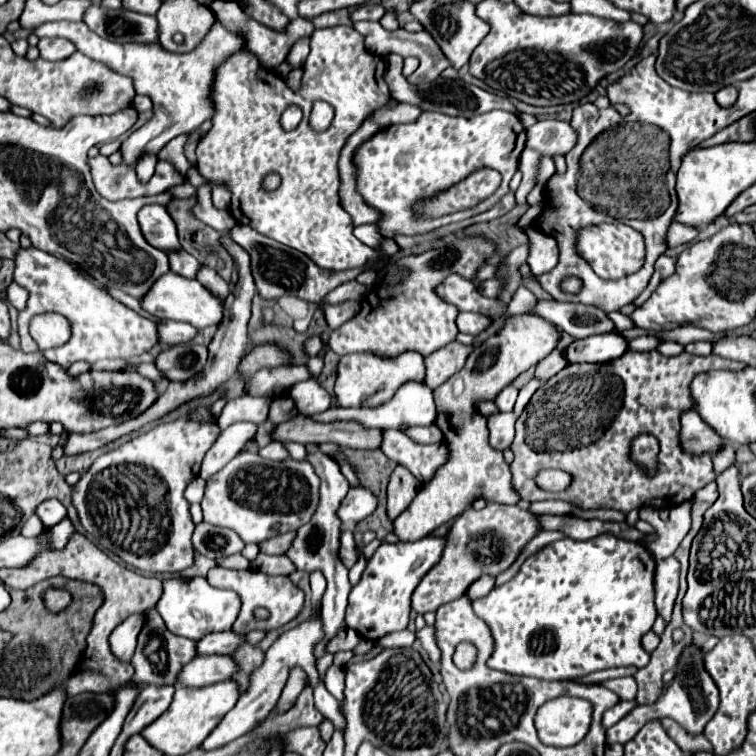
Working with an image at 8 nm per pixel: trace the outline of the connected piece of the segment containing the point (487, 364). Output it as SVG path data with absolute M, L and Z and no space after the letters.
M519 314L507 318L505 326L481 342L465 362L465 368L451 376L445 384L433 390L437 404L435 424L441 428L451 450L449 462L437 470L431 482L423 484L417 498L393 521L393 532L400 541L415 542L451 518L459 516L477 498L499 504L517 504L519 496L511 488L509 464L499 450L489 446L487 418L477 412L477 400L495 400L495 396L511 384L521 372L537 366L549 356L561 340L561 332L547 320L533 314Z

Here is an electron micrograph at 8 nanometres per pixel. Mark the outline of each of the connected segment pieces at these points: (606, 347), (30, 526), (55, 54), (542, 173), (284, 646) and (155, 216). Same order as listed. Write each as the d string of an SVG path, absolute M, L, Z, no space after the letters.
M599 334L593 338L583 338L571 342L563 350L563 358L567 364L605 364L619 358L627 350L627 342L619 334Z
M31 516L31 518L25 522L25 526L21 528L21 534L23 534L23 536L37 536L37 534L41 534L41 532L43 532L43 524L39 522L37 516Z
M41 38L37 48L45 60L65 60L75 52L75 46L63 38Z
M543 156L543 158L539 160L539 168L537 168L537 184L547 182L553 174L555 174L555 164L553 164L553 160L551 160L549 156Z
M317 610L317 614L311 614L311 618L307 618L305 622L301 622L299 626L283 632L275 642L273 646L265 652L265 662L261 668L257 668L257 672L253 672L251 676L251 686L249 690L239 698L239 702L235 704L235 708L223 718L221 726L217 726L217 730L213 730L213 734L209 734L209 738L201 744L205 750L211 750L211 748L219 748L243 734L247 734L249 730L253 730L253 726L257 726L257 722L261 722L261 718L267 718L269 712L273 710L273 706L277 704L279 696L281 696L281 690L289 678L289 672L291 668L299 666L305 670L309 685L313 688L314 705L325 718L329 718L335 728L345 728L345 720L341 718L339 714L339 704L335 700L334 696L327 692L324 683L319 680L319 674L317 674L317 668L315 668L315 646L323 640L325 632L323 632L323 626L321 626L321 610Z
M159 204L143 206L139 210L139 226L141 226L141 232L145 234L145 240L151 246L163 252L181 250L181 244L177 240L175 222L167 214L165 206L159 206Z

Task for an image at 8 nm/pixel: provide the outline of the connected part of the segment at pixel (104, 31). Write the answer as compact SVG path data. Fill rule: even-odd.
M93 4L83 22L101 38L113 42L137 42L137 44L157 44L159 42L159 24L155 16L137 14L131 10L103 10L99 4Z

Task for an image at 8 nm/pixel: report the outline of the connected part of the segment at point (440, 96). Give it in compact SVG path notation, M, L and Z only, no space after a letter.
M389 54L389 66L387 66L387 84L391 88L391 96L399 102L409 102L409 104L419 104L423 110L435 110L435 112L443 112L449 116L477 116L495 108L507 110L507 112L517 112L517 108L503 96L497 96L493 92L481 90L479 86L467 84L465 80L457 78L457 80L449 80L449 78L437 78L435 82L429 84L421 84L421 86L409 86L405 76L401 74L401 66L403 66L403 58L399 54Z

